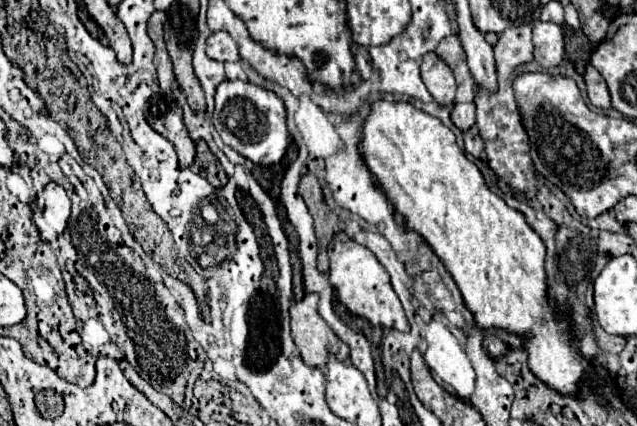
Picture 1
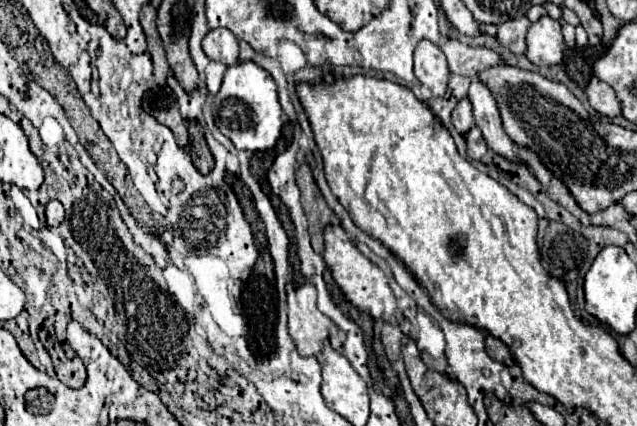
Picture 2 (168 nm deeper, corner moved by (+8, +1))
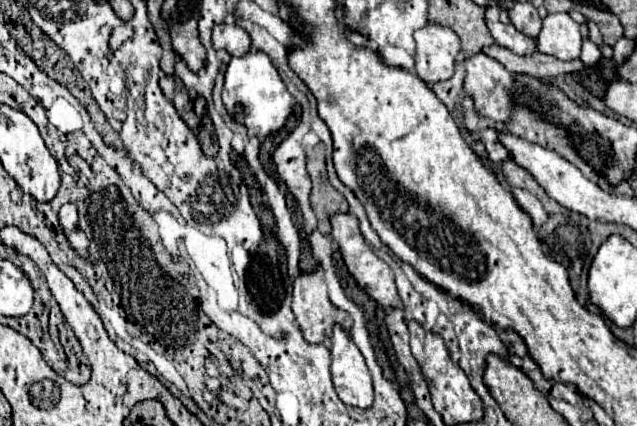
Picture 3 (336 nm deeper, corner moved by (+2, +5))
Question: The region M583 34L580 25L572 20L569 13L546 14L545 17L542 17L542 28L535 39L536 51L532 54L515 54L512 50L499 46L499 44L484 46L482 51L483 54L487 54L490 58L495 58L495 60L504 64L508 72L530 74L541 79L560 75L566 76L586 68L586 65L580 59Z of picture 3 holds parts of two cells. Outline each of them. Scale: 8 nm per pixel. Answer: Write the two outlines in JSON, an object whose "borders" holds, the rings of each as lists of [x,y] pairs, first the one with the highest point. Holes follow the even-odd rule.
{"borders":[[[[569,13],[546,14],[535,39],[536,51],[564,61],[580,59],[583,34]]],[[[499,44],[482,47],[483,54],[499,60],[508,72],[530,74],[541,79],[577,73],[586,68],[581,59],[564,61],[537,51],[532,54],[519,55]]]]}

